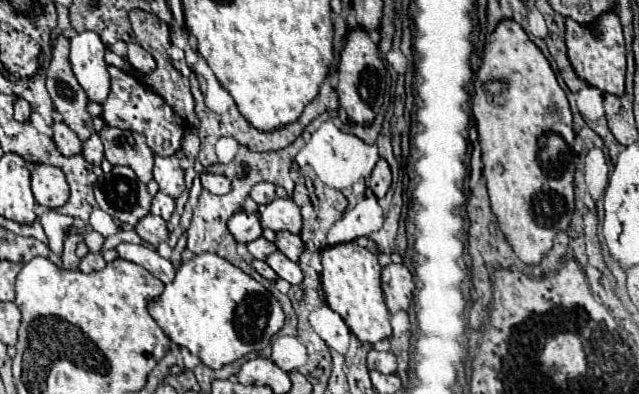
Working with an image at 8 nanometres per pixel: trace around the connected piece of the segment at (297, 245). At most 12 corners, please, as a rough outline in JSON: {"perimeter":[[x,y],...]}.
{"perimeter":[[277,232],[277,248],[293,262],[305,250],[303,240],[291,232]]}

